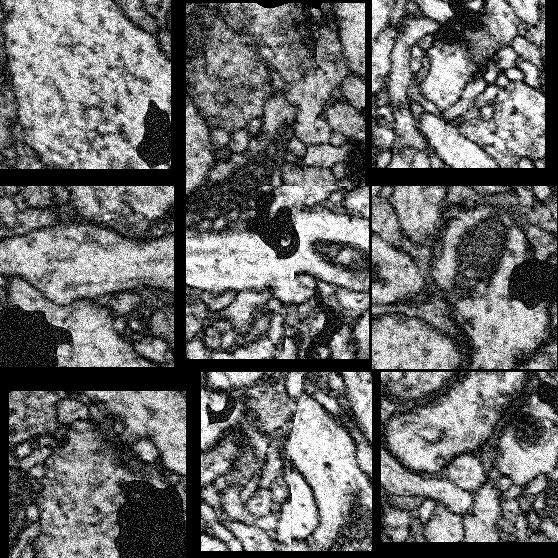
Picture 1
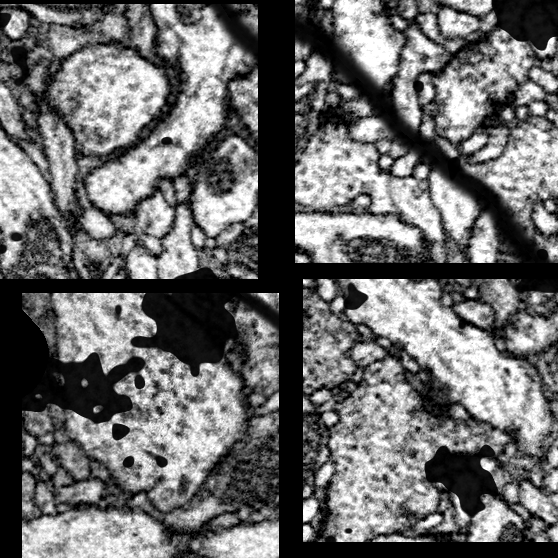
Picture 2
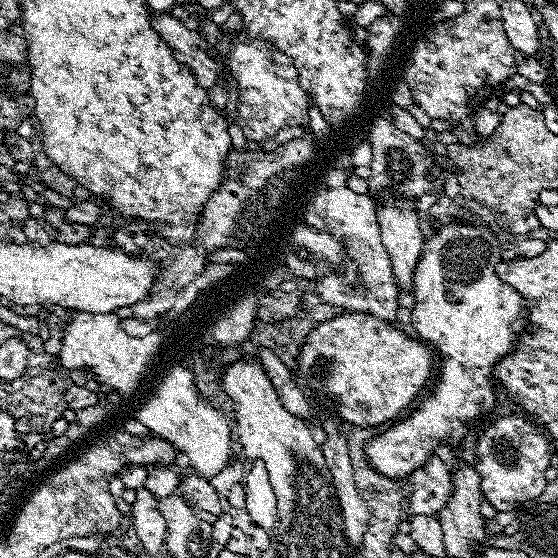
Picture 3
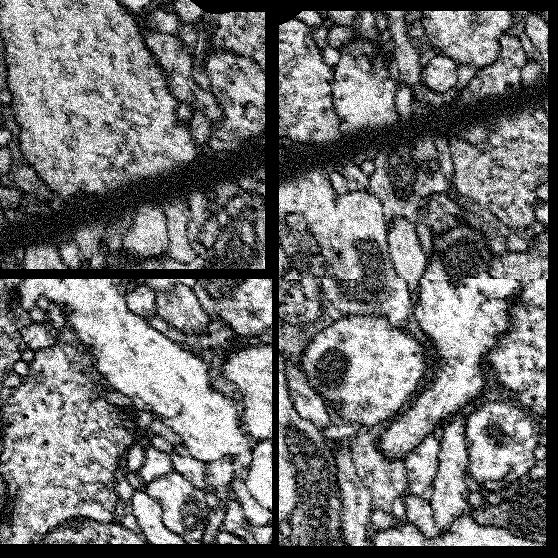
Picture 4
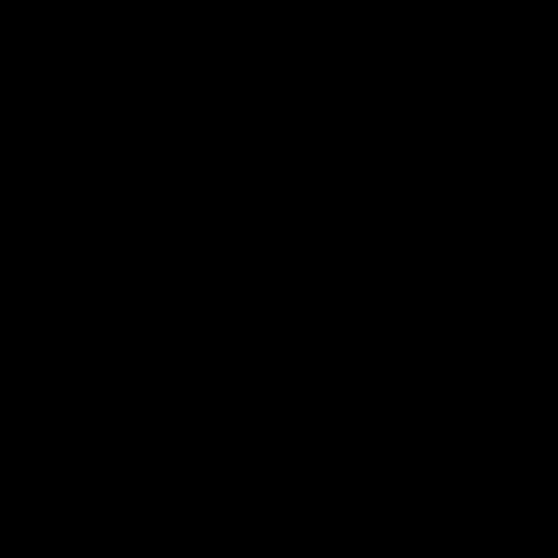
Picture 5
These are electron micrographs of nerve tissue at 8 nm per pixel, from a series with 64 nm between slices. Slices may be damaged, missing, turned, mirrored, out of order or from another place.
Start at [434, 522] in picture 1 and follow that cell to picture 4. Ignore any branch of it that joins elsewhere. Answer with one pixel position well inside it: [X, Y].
[418, 511]

